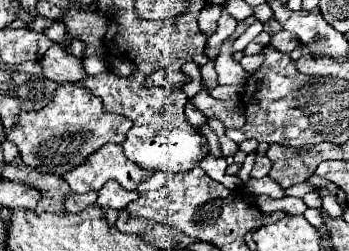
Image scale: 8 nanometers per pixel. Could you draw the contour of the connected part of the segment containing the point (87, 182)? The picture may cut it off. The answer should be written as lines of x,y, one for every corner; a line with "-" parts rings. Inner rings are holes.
110,143
102,145
98,153
92,153
82,165
64,173
64,181
70,185
74,193
100,191
102,185
110,179
118,181
124,189
134,191
138,183
150,179
154,173
134,165
122,151
122,145

